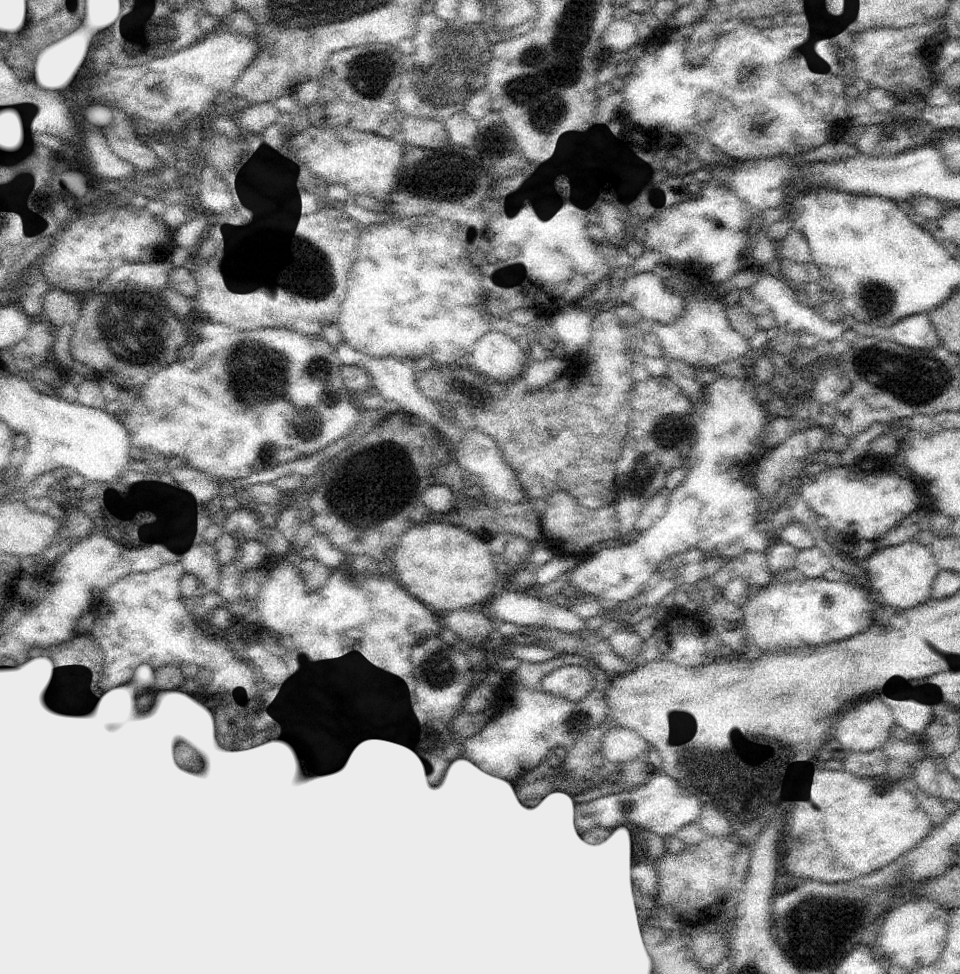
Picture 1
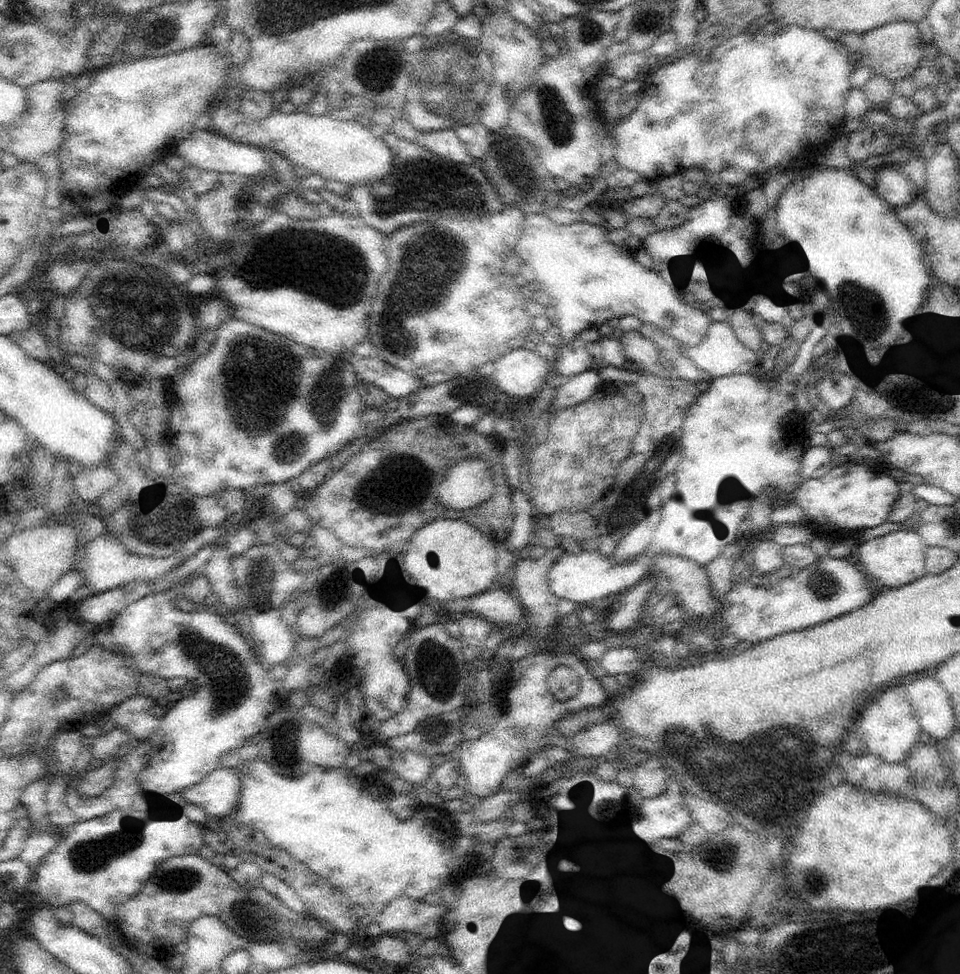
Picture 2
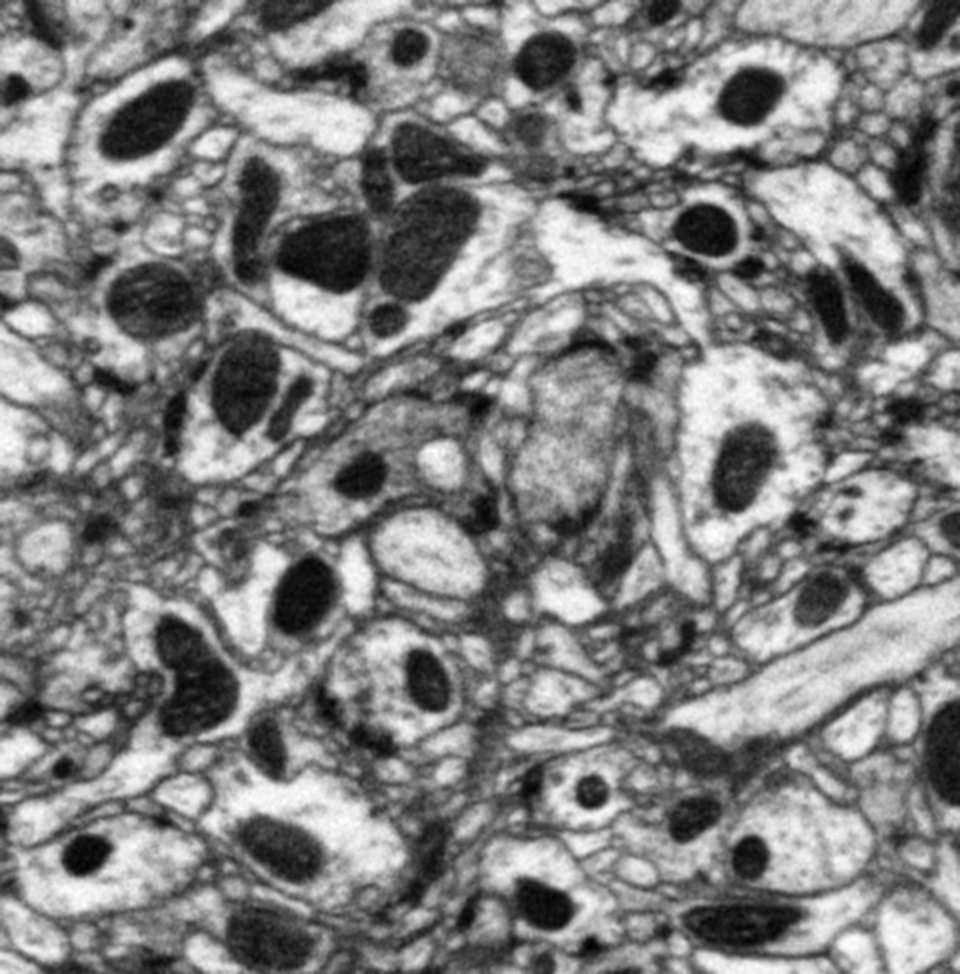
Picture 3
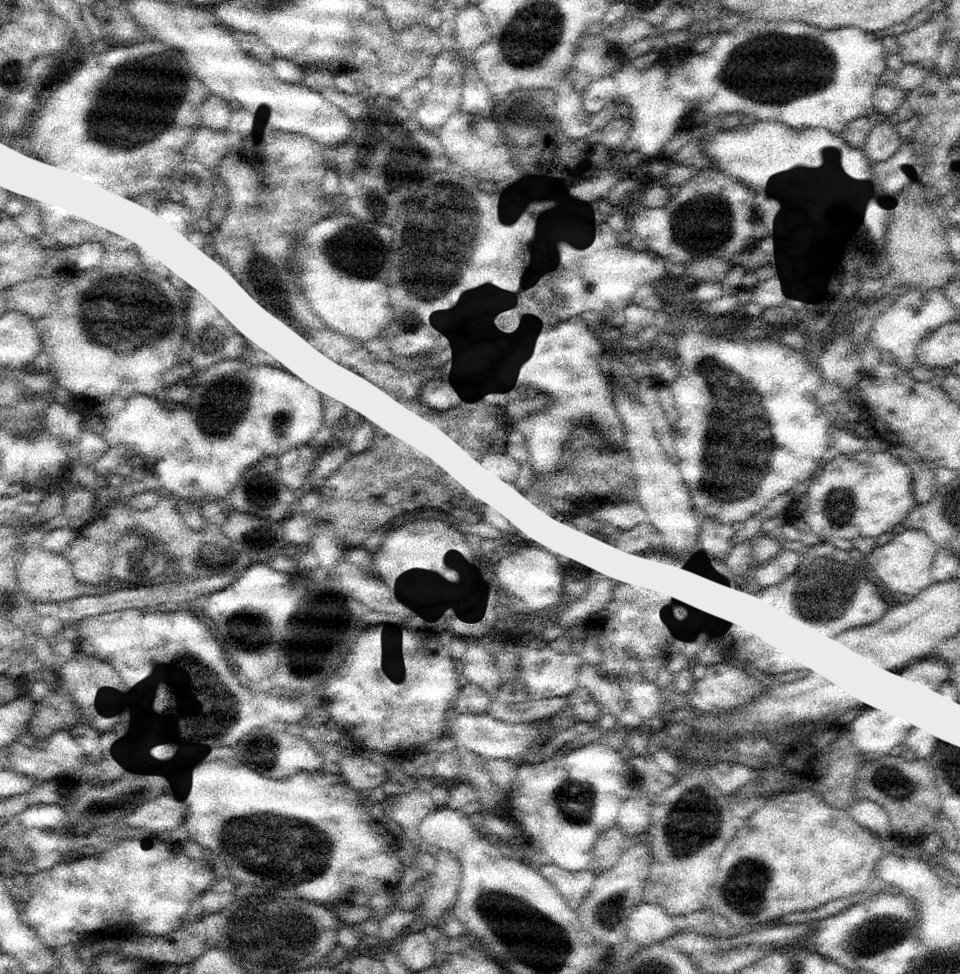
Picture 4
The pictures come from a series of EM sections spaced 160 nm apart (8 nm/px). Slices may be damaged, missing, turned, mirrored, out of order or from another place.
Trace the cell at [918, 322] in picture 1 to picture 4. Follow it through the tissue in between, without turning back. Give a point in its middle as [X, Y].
[955, 343]

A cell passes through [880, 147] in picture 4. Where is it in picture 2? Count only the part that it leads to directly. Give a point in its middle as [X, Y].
[897, 190]

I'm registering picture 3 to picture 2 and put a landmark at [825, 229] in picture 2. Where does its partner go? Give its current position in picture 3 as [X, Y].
[832, 229]

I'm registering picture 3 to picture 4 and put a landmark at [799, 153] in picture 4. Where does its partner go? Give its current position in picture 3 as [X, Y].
[785, 176]

